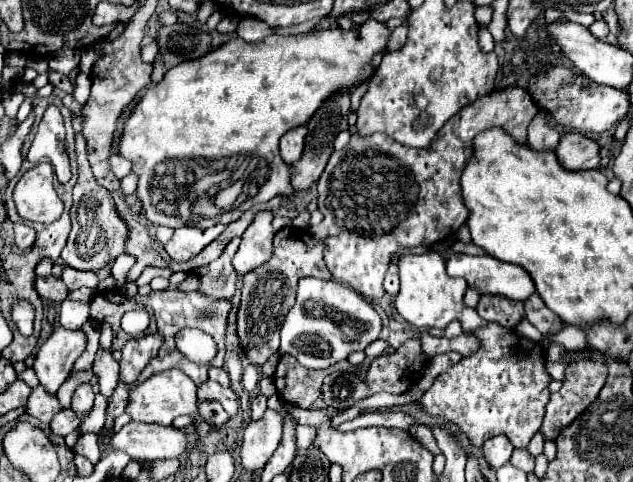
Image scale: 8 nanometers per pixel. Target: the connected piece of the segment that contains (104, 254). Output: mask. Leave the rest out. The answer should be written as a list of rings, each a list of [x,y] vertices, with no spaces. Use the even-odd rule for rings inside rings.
[[[82,131],[76,135],[76,155],[78,155],[80,177],[78,183],[74,185],[74,205],[70,209],[72,231],[64,249],[80,249],[80,271],[98,273],[102,267],[108,267],[118,255],[124,253],[128,243],[128,225],[120,217],[110,191],[104,189],[92,175],[88,151],[86,151],[86,139]]]

